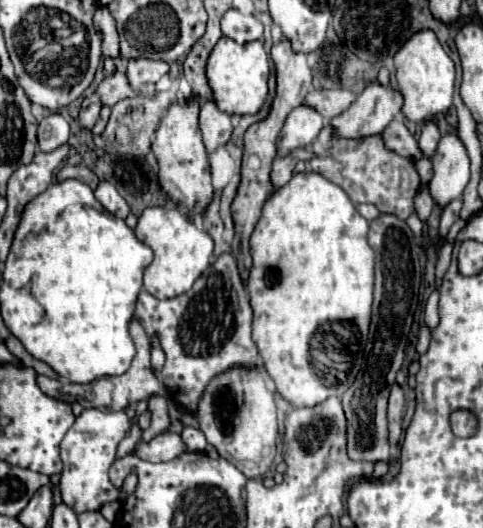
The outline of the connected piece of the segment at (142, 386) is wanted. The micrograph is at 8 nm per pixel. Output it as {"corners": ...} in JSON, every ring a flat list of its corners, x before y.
{"corners":[[131,321,129,325,131,339,135,343,135,359,131,361,131,367,119,376,109,376,115,383,115,393,113,393,113,411,121,411,131,403,139,403,143,399,149,399,151,395,167,395,165,385,157,379,157,375,151,369,149,361,149,339,145,329,141,327,139,321]]}

